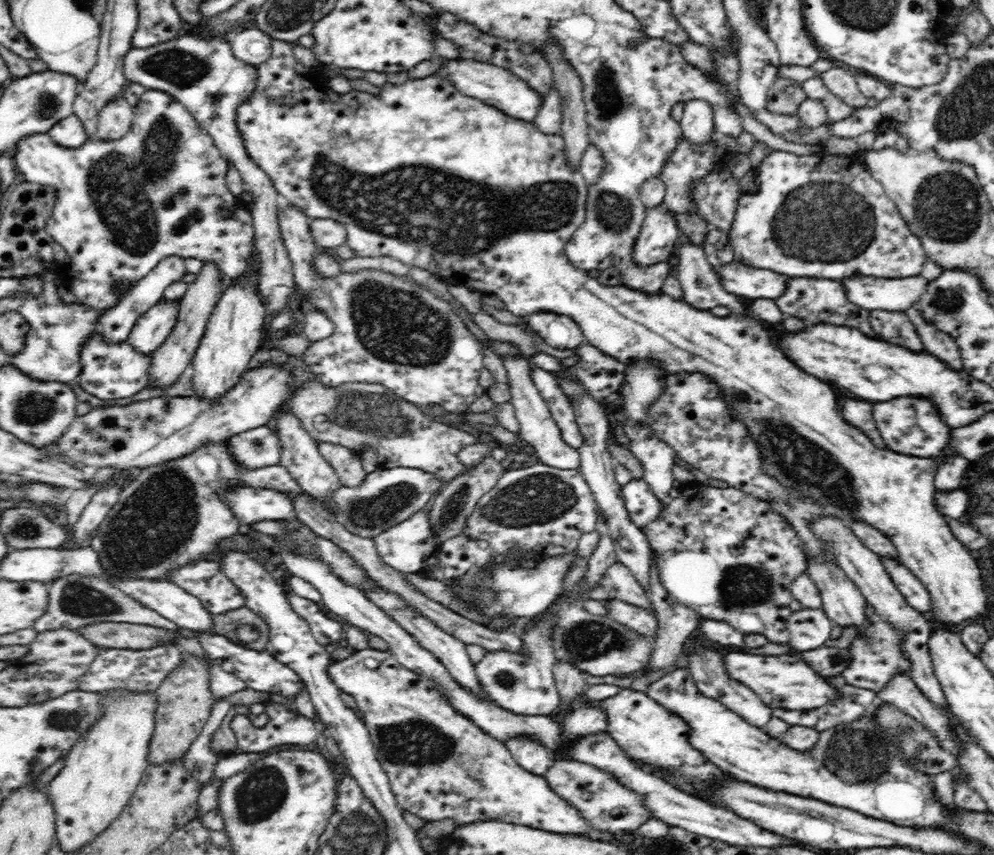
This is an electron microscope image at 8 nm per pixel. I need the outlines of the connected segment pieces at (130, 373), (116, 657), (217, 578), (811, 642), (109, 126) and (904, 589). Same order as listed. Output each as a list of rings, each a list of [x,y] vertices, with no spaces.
[[[97,331],[80,350],[82,370],[76,378],[76,383],[86,392],[102,400],[126,398],[147,387],[150,361],[151,354],[136,352],[126,341],[109,344]]]
[[[174,643],[156,645],[149,649],[99,648],[96,658],[84,678],[80,678],[80,690],[102,692],[114,688],[133,690],[134,692],[155,692],[164,678],[180,666],[184,651]]]
[[[199,561],[178,568],[168,573],[168,581],[196,595],[211,614],[224,614],[246,604],[236,583],[213,561]]]
[[[823,609],[797,610],[787,620],[788,644],[794,652],[820,648],[830,638],[833,625]]]
[[[114,98],[100,110],[96,132],[90,138],[95,140],[122,138],[131,129],[134,116],[134,107],[126,99]]]
[[[880,557],[883,566],[892,577],[896,587],[906,599],[906,602],[921,613],[928,615],[930,606],[932,606],[932,597],[926,591],[920,579],[912,574],[910,569],[904,567],[901,561],[888,559],[888,557]]]

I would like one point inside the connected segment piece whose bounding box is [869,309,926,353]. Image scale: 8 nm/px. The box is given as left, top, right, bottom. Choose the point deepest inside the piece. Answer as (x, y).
(894, 326)

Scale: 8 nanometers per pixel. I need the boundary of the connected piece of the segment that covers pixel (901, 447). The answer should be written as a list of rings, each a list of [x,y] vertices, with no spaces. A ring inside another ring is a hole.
[[[904,396],[888,402],[876,402],[873,404],[873,418],[887,449],[910,457],[933,457],[940,460],[940,466],[934,478],[936,492],[960,489],[964,472],[970,463],[951,450],[950,426],[944,423],[938,408],[930,400]]]

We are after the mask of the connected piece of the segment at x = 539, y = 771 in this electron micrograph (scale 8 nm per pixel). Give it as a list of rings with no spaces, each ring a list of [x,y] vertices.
[[[520,735],[505,740],[507,749],[515,758],[515,761],[529,773],[535,775],[544,775],[551,766],[551,754],[546,745],[528,737],[528,735]]]

